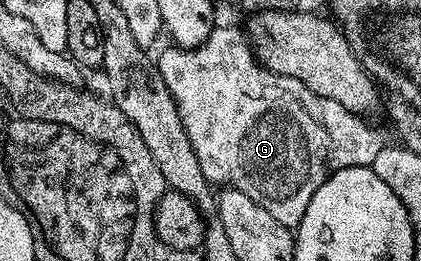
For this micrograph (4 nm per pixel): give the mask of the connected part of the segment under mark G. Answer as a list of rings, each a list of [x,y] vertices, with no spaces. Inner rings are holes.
[[[218,24],[208,36],[208,40],[204,40],[204,44],[194,47],[193,50],[184,50],[181,46],[176,45],[171,45],[169,49],[164,51],[159,58],[156,58],[156,65],[160,76],[164,76],[164,84],[168,84],[168,92],[172,96],[172,100],[176,102],[176,108],[180,112],[180,120],[184,124],[184,132],[188,132],[188,140],[192,140],[192,152],[196,152],[196,160],[200,160],[200,168],[204,172],[204,176],[212,184],[226,182],[222,184],[244,192],[244,196],[256,200],[256,204],[260,204],[260,208],[264,208],[264,212],[276,216],[276,220],[280,220],[280,224],[297,228],[300,220],[304,220],[304,212],[308,212],[308,200],[312,200],[312,196],[316,196],[316,188],[320,188],[320,184],[327,176],[353,166],[373,167],[380,148],[384,148],[388,144],[388,138],[381,128],[378,126],[370,127],[363,115],[354,114],[348,108],[344,108],[344,104],[336,104],[336,100],[316,96],[316,92],[304,88],[304,84],[300,84],[300,80],[280,76],[263,66],[255,58],[254,51],[251,50],[250,43],[241,29],[233,30],[230,26]]]

